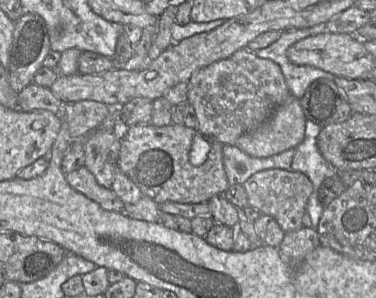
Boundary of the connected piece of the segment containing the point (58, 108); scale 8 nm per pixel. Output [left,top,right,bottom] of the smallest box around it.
[17,83,65,116]

